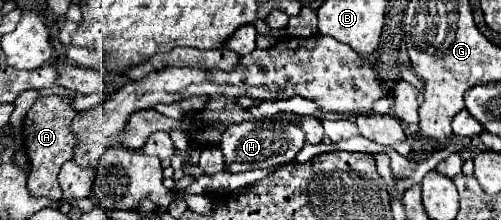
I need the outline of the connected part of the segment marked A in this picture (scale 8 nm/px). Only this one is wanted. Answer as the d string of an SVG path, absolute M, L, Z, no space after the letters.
M41 95L29 109L29 113L23 119L21 125L21 137L23 137L23 151L29 161L29 175L27 175L27 187L31 195L35 197L47 197L55 203L63 199L61 187L57 183L57 173L65 161L71 159L73 147L75 147L75 137L69 133L71 119L77 115L73 109L73 99L71 97L61 97L61 95Z

